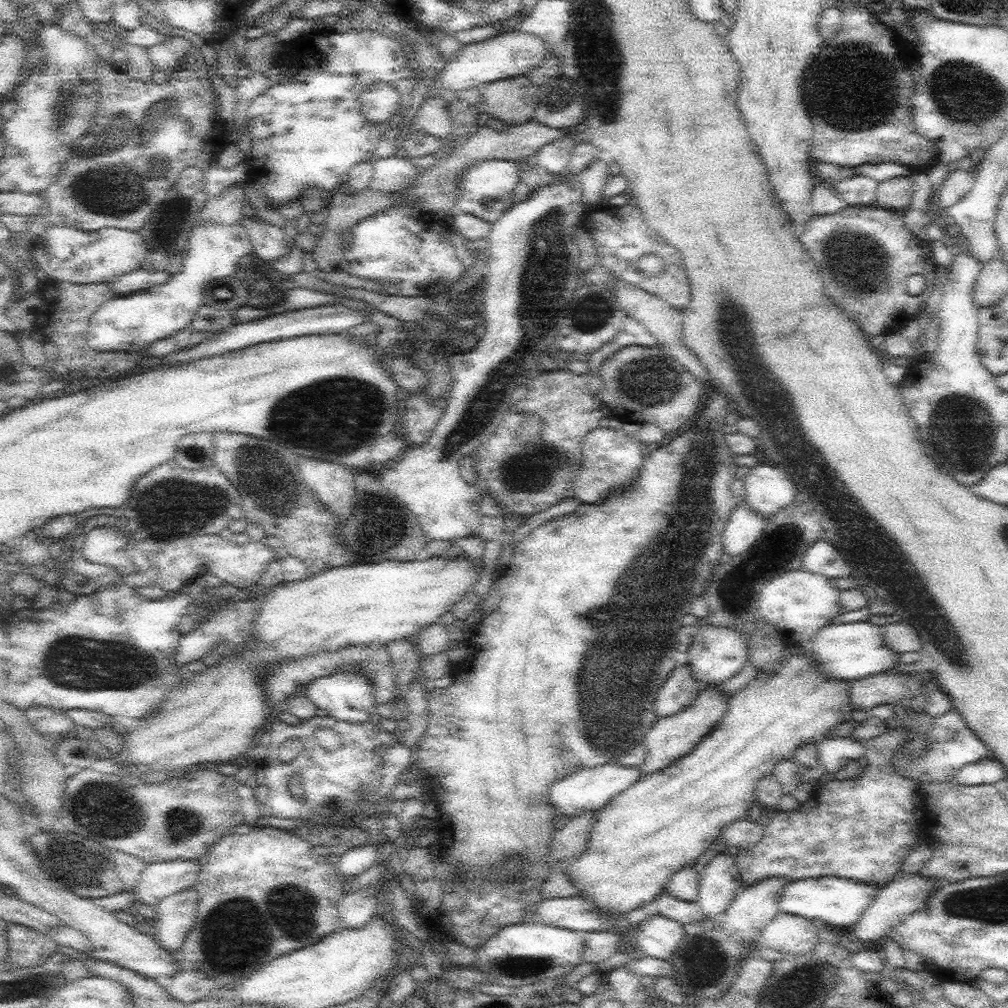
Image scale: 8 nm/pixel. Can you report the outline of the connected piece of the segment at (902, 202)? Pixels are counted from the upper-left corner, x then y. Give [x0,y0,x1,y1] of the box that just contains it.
[877,177,913,212]

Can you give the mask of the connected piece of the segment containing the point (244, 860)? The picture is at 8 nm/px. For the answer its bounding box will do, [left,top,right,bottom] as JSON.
[179,826,356,987]

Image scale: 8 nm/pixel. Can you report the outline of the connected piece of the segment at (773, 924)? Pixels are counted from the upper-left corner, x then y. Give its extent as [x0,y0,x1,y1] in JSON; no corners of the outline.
[762,912,819,956]

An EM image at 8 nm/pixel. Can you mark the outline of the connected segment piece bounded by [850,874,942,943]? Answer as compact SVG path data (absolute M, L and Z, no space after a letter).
M912 875L909 877L897 876L892 882L889 882L884 888L879 889L876 898L870 903L870 906L862 913L860 920L854 924L850 930L862 942L878 940L887 937L887 934L901 922L904 922L911 914L918 912L929 901L931 894L938 890L941 884L938 880L927 879L922 875Z

